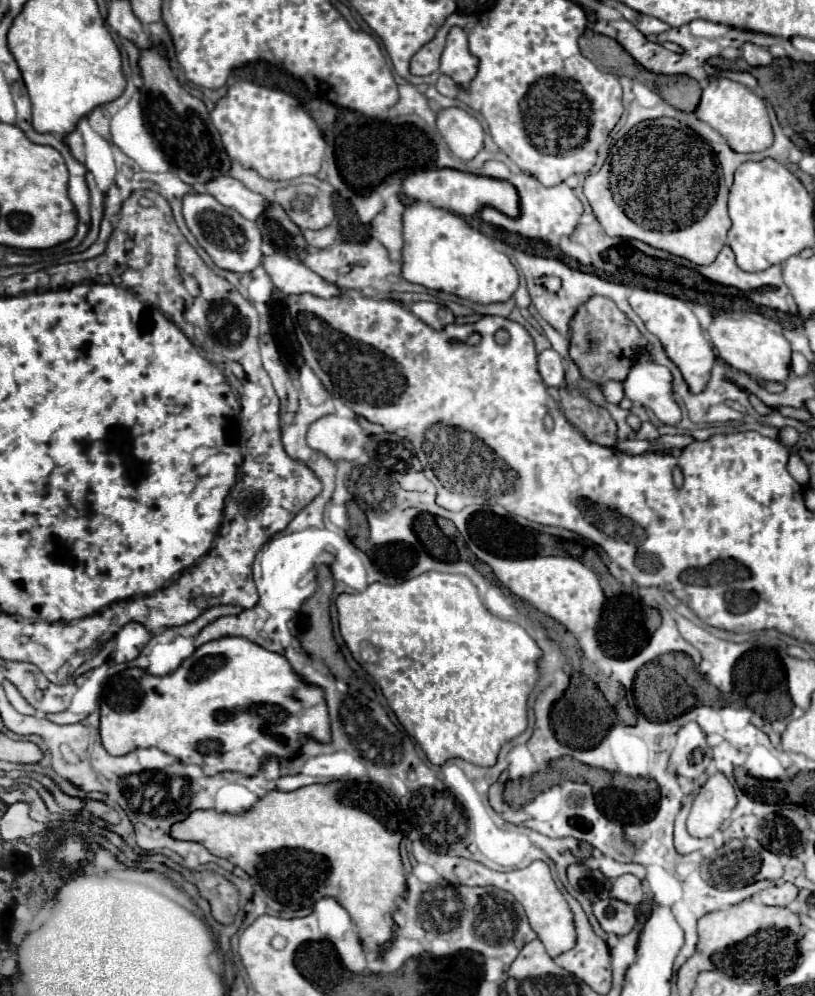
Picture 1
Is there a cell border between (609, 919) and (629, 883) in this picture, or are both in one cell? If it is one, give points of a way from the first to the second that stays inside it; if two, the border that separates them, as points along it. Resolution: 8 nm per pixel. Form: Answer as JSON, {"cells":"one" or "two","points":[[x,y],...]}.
{"cells":"two","points":[[608,896],[612,896],[614,899],[618,899],[618,901],[623,901],[624,903],[629,903],[638,907]]}

